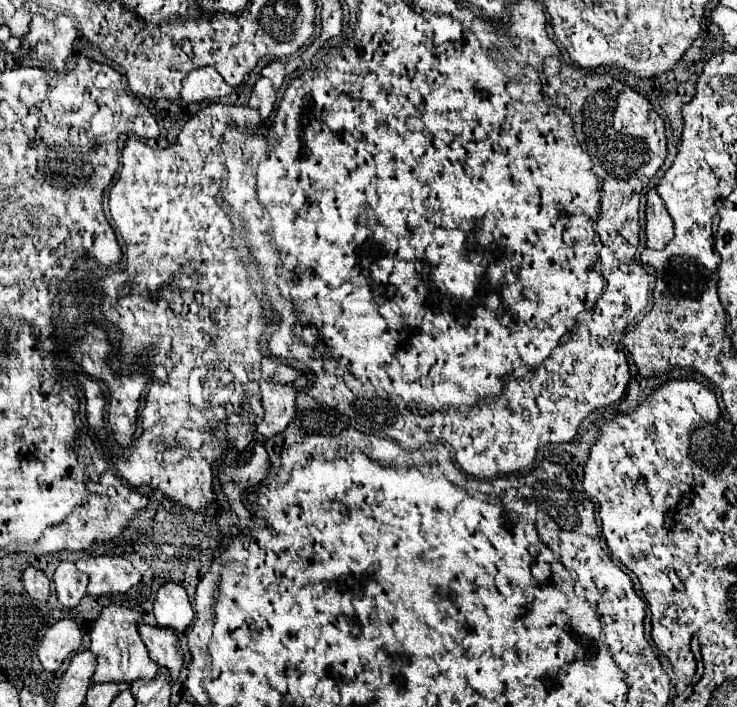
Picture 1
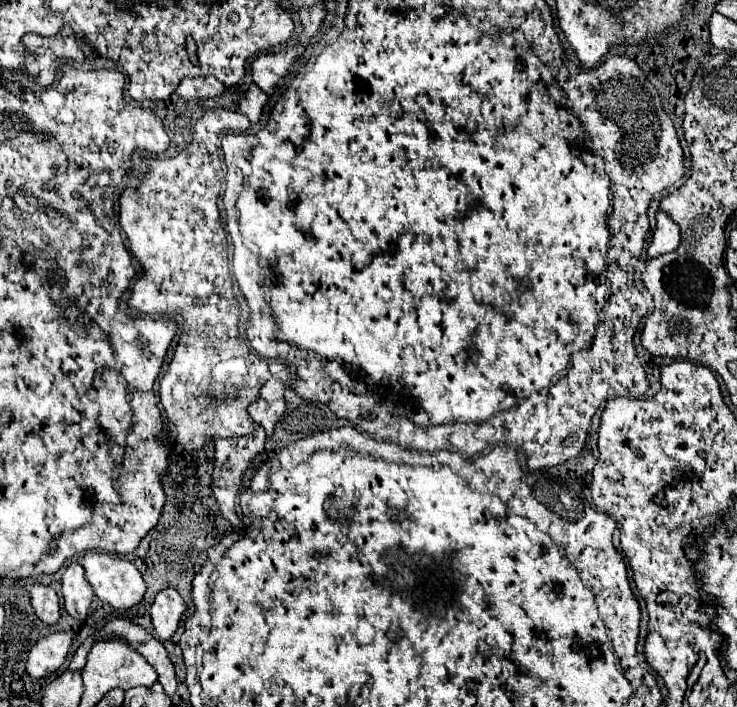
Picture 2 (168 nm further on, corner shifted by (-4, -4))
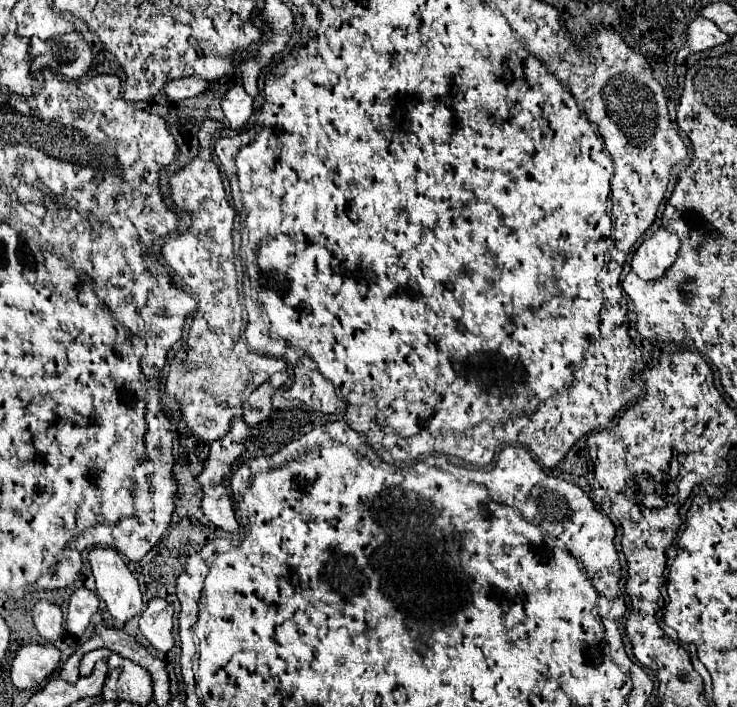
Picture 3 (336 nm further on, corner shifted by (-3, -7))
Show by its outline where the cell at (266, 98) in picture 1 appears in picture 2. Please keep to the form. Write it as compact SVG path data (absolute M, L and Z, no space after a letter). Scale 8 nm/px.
M250 84L250 88L246 90L246 94L238 100L238 110L248 116L250 124L258 124L266 100L268 100L268 94L264 94L262 90L258 90L258 86Z

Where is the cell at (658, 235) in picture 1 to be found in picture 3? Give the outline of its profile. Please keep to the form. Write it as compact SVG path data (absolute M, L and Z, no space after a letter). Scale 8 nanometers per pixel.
M659 227L649 239L645 239L631 259L631 269L643 279L659 279L679 253L681 241L677 235Z

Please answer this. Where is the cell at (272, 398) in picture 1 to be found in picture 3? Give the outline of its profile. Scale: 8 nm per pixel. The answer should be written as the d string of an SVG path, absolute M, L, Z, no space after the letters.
M263 383L243 403L243 419L249 427L259 425L263 419L269 417L269 413L271 413L271 395L273 393L275 393L275 389L269 383Z

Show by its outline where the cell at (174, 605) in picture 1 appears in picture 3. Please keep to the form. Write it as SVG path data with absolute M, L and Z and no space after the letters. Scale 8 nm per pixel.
M153 597L147 603L147 609L139 619L139 627L157 651L169 653L173 649L173 605L165 599Z

